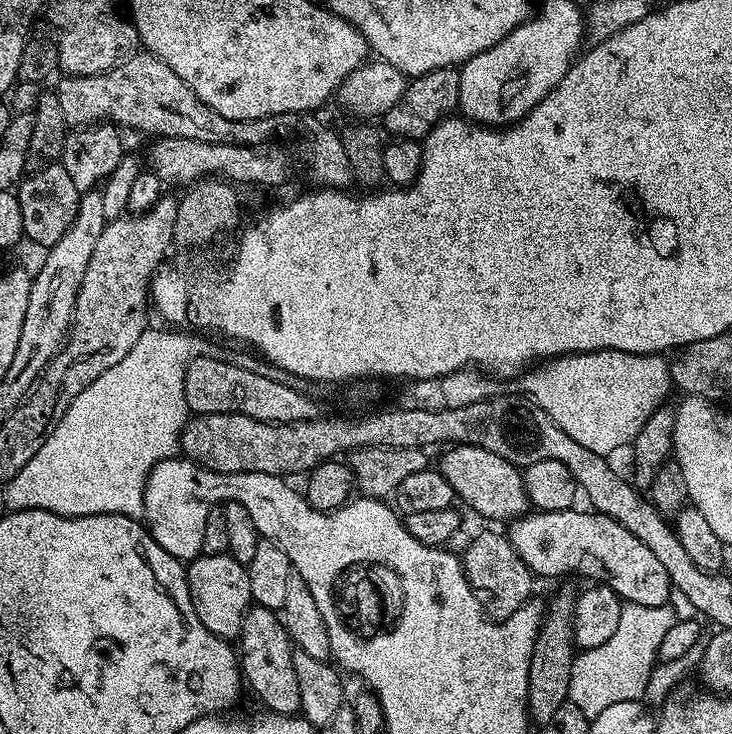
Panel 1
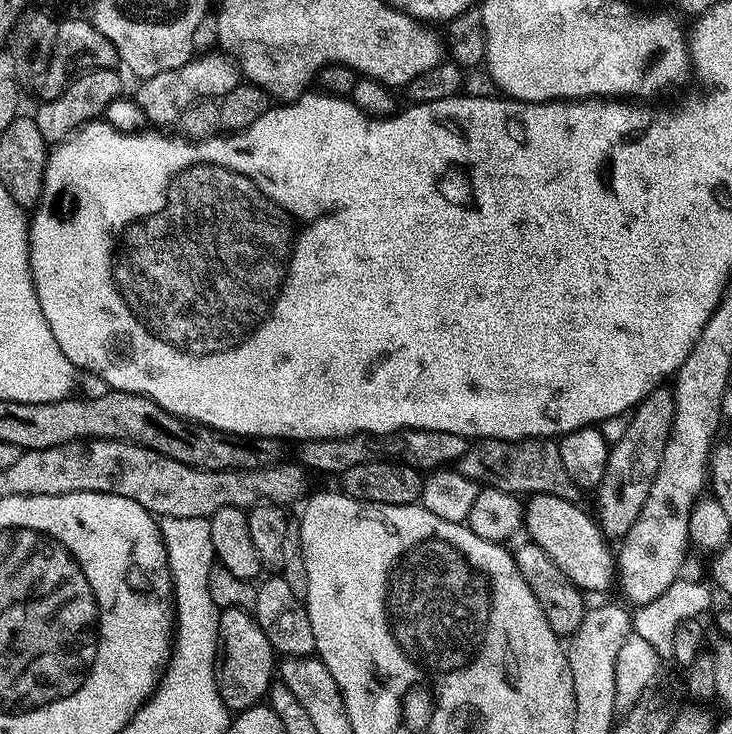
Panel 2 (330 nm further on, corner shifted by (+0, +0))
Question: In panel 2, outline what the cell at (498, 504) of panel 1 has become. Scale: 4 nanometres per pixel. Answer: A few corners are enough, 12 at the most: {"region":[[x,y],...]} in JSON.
{"region":[[531,497],[531,543],[585,593],[618,576],[599,523],[579,503]]}

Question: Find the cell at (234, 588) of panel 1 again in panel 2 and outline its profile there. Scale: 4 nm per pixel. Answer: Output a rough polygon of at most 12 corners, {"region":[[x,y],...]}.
{"region":[[223,609],[216,685],[229,713],[267,697],[278,656],[251,611]]}

